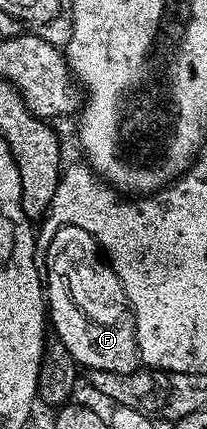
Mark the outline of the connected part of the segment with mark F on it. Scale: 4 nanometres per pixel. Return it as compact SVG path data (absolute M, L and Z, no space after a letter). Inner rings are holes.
M71 224L56 230L52 242L46 247L44 287L53 335L60 337L64 346L68 346L68 354L72 354L77 364L86 370L108 370L116 374L139 371L138 339L130 299L126 297L120 278L100 251L98 241L88 234L88 230L80 230L80 226Z

